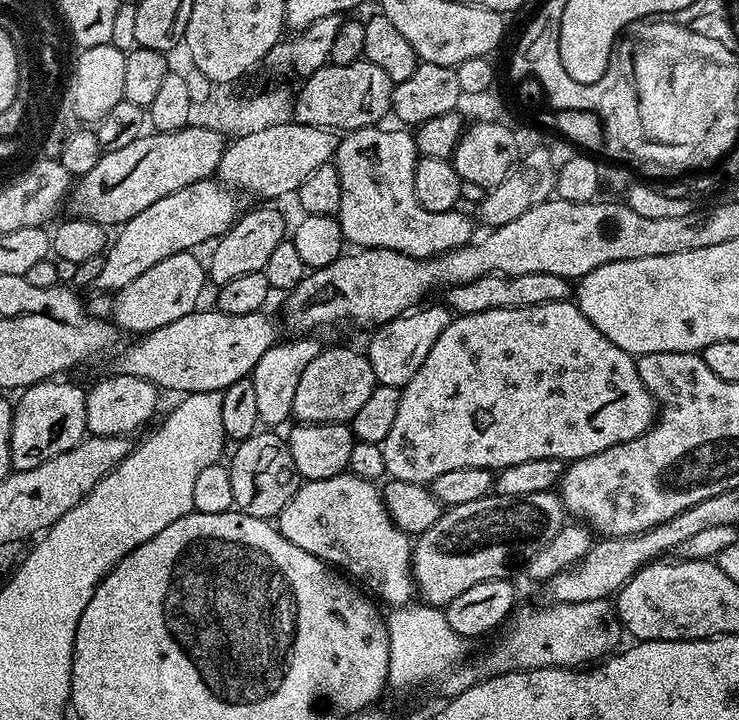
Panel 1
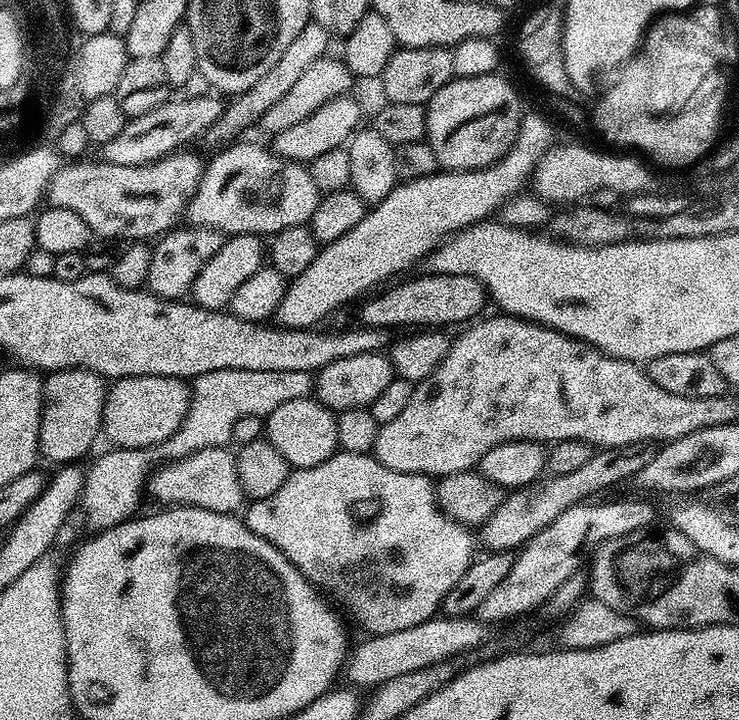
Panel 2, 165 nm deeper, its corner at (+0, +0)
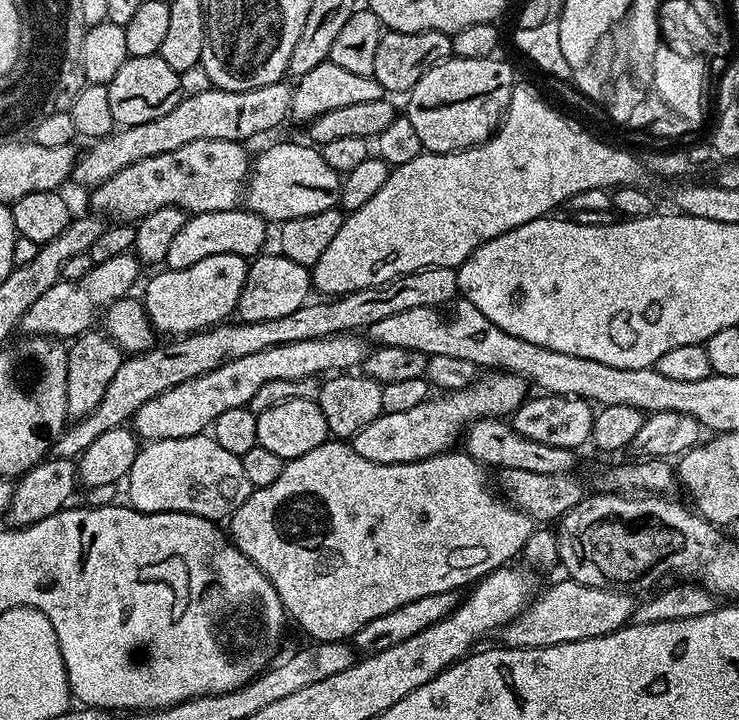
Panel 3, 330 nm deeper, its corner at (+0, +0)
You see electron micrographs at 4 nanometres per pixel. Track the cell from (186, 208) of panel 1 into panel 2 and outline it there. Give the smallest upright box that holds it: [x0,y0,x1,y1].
[186,142,322,237]

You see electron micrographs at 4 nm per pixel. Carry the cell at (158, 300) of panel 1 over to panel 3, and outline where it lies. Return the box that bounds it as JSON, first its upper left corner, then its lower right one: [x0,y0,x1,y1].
[164,206,269,270]

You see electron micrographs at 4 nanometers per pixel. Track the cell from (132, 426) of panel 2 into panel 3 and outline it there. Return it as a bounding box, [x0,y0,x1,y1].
[130,332,366,442]

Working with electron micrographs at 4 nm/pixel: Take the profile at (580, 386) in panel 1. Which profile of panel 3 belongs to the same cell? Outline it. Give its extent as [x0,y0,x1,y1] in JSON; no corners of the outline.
[350,370,526,464]

